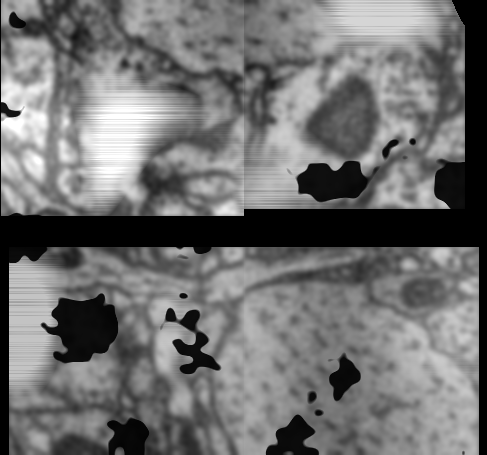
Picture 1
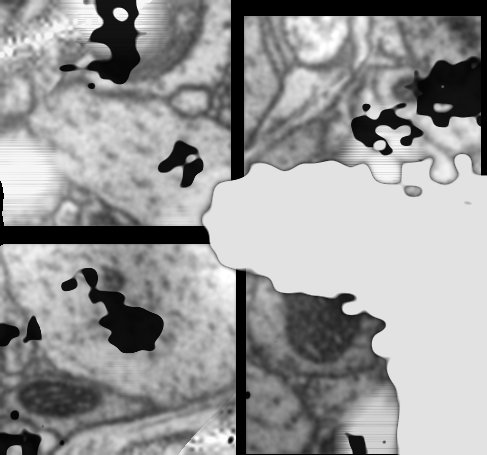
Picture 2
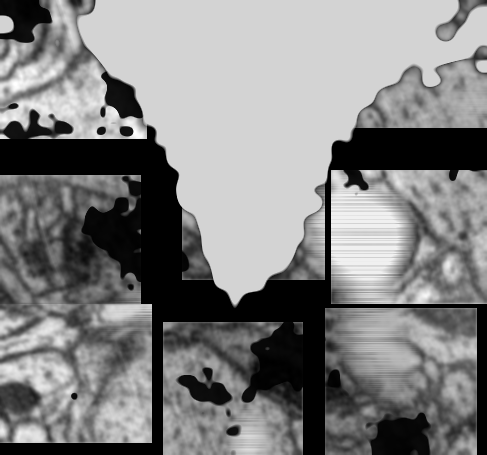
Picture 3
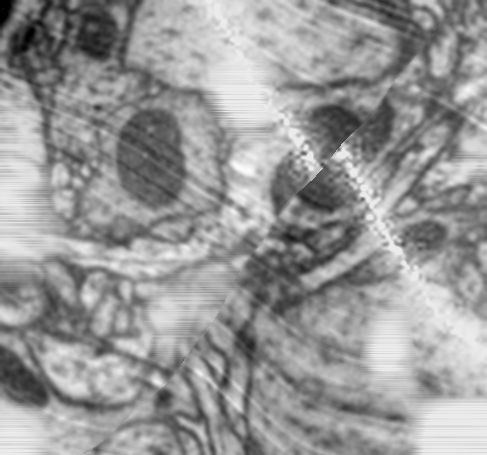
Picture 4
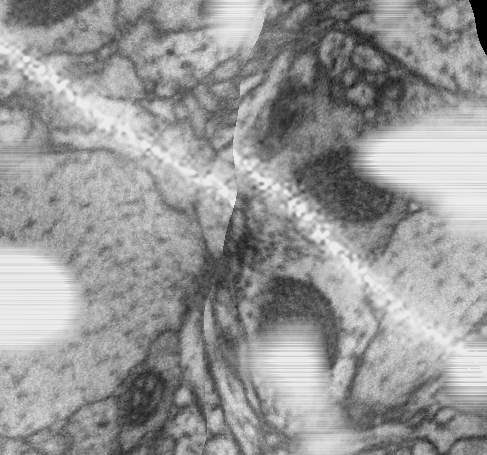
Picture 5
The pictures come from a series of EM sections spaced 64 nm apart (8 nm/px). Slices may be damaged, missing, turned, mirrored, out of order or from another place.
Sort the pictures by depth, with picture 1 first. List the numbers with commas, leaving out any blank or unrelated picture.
1, 5, 4, 2, 3

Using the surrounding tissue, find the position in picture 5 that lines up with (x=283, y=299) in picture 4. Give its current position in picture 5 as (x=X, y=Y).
(x=177, y=246)

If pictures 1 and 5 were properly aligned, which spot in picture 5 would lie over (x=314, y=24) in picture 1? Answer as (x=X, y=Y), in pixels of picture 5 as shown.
(x=403, y=367)

